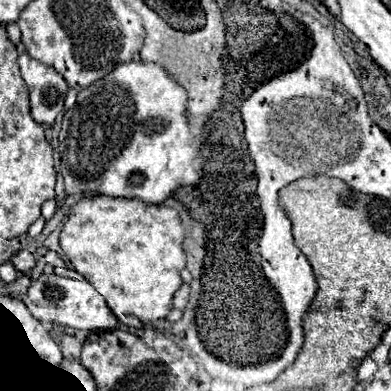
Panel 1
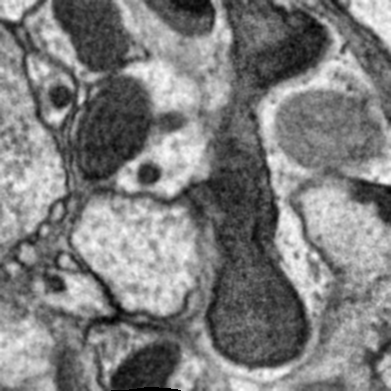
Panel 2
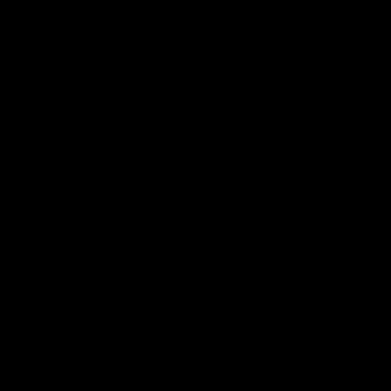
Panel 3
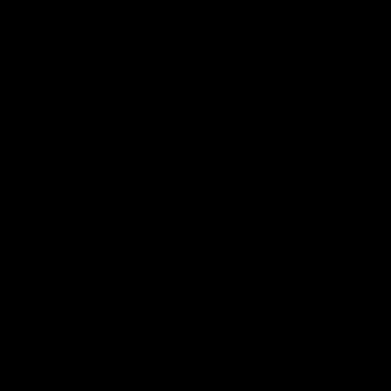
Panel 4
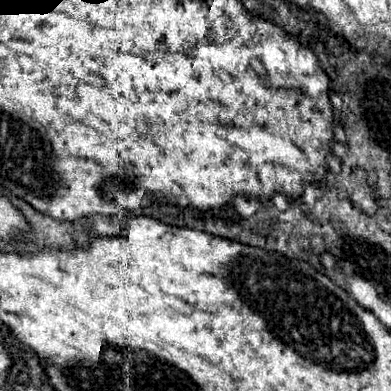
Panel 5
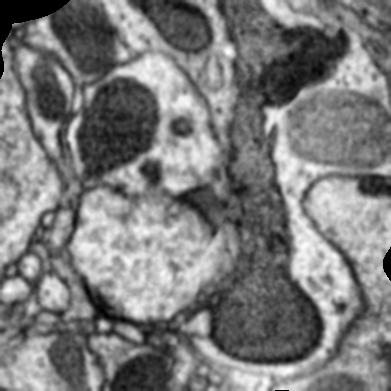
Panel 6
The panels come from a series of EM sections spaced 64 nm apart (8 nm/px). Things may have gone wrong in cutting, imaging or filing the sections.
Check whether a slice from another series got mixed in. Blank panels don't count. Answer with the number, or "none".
5

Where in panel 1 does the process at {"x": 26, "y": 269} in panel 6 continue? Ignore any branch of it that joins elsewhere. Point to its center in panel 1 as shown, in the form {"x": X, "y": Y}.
{"x": 24, "y": 261}

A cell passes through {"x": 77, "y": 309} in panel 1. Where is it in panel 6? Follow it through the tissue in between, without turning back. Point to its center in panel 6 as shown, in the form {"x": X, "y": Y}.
{"x": 53, "y": 294}

